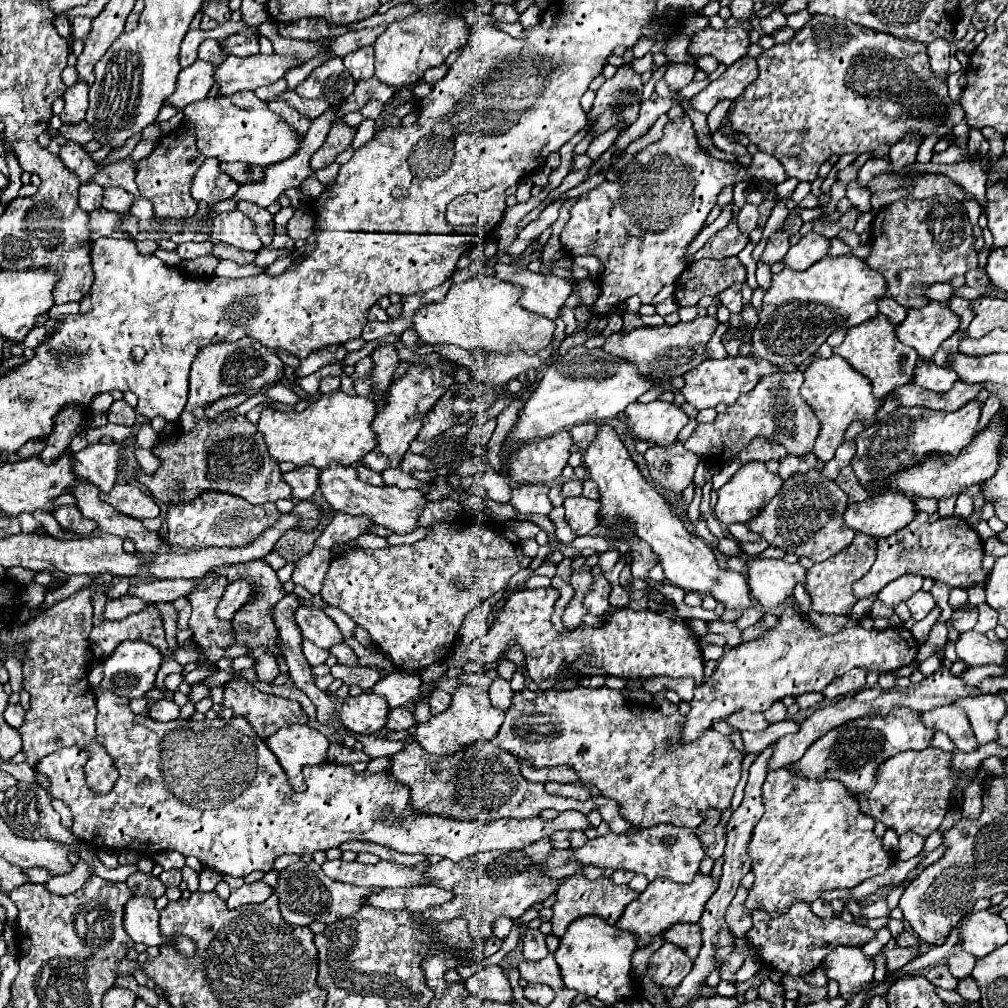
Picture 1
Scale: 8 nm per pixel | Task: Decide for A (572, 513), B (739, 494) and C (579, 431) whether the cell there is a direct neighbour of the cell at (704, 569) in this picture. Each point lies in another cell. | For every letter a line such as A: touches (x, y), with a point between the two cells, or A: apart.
A: touches (598, 511)
B: apart
C: touches (594, 439)

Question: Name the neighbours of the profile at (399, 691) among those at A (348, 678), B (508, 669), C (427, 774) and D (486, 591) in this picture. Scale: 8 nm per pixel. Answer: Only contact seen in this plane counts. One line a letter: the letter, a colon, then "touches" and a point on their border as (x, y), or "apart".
A: touches (375, 682)
B: apart
C: apart
D: touches (405, 670)

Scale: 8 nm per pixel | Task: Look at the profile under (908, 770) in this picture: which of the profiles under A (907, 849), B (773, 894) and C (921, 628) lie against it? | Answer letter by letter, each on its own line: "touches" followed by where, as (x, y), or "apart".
A: touches (913, 832)
B: touches (861, 810)
C: apart

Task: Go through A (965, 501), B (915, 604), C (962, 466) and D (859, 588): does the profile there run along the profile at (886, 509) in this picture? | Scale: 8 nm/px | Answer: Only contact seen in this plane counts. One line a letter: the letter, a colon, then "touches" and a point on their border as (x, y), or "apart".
A: apart
B: apart
C: touches (900, 492)
D: touches (899, 528)

